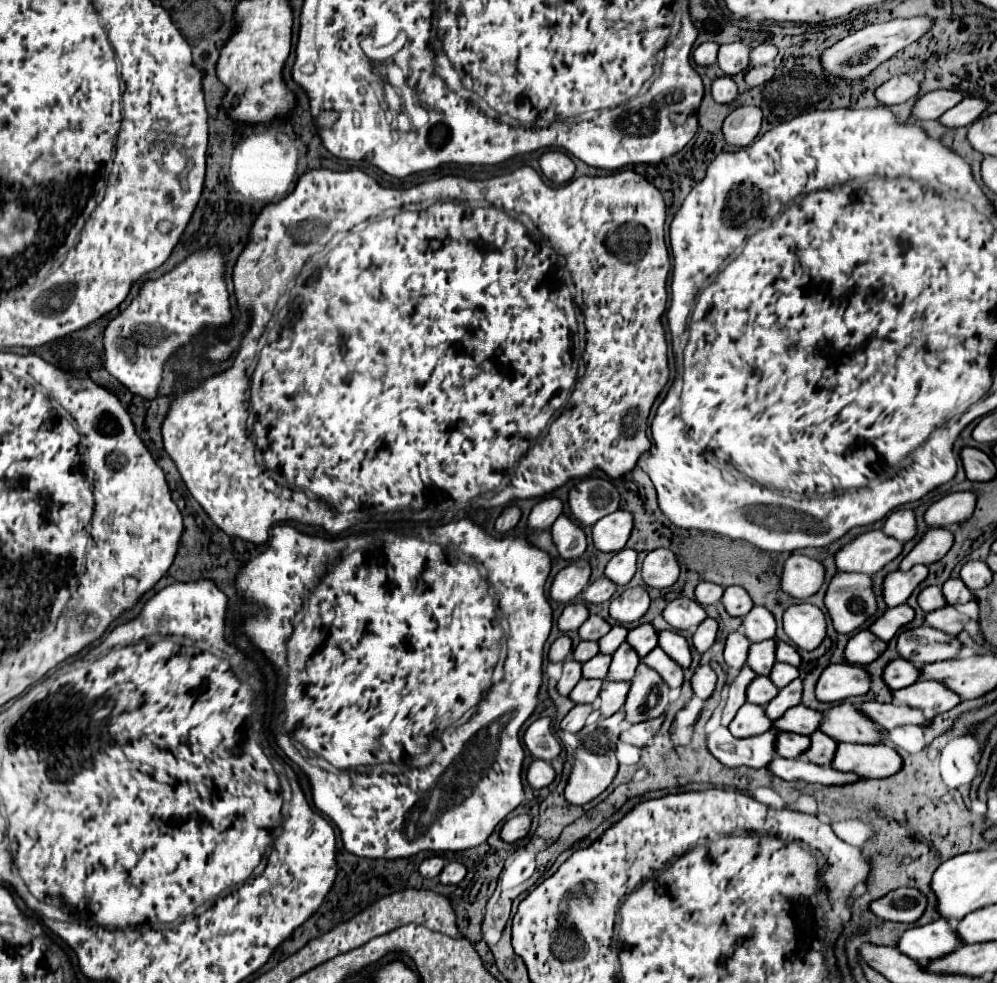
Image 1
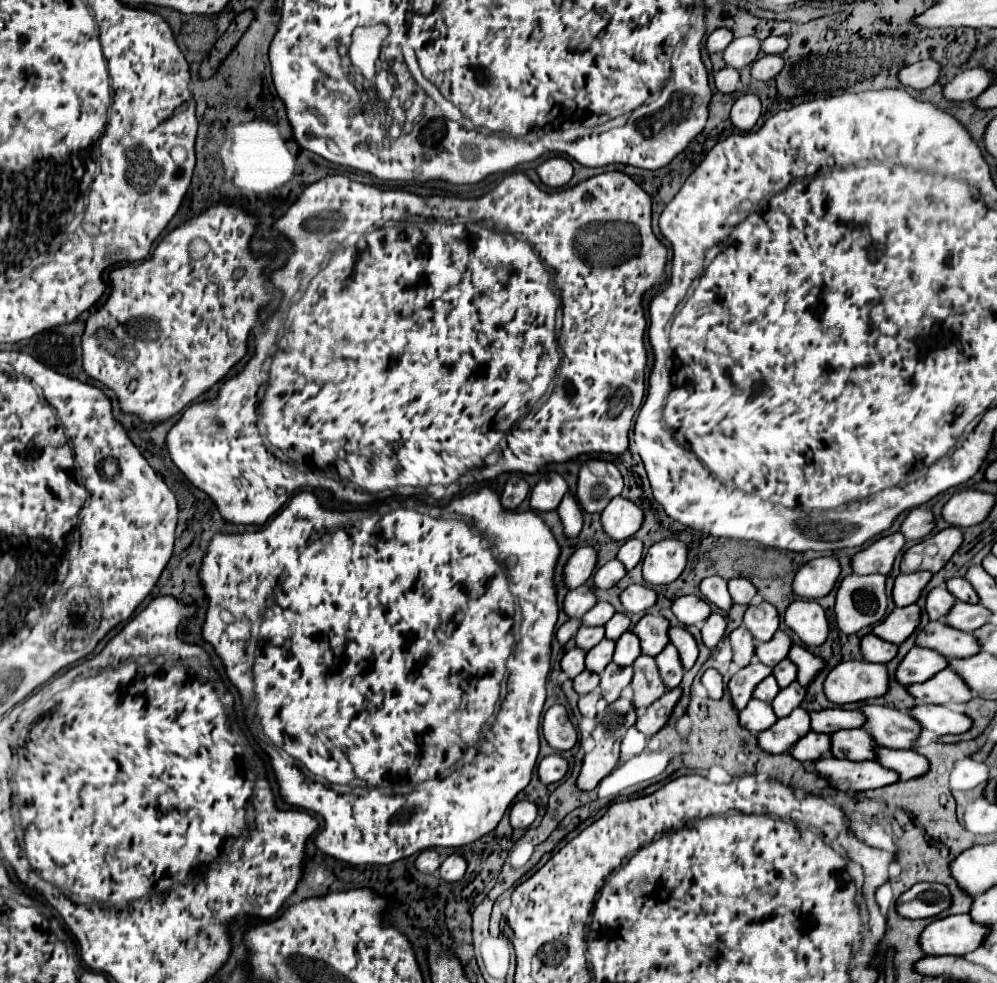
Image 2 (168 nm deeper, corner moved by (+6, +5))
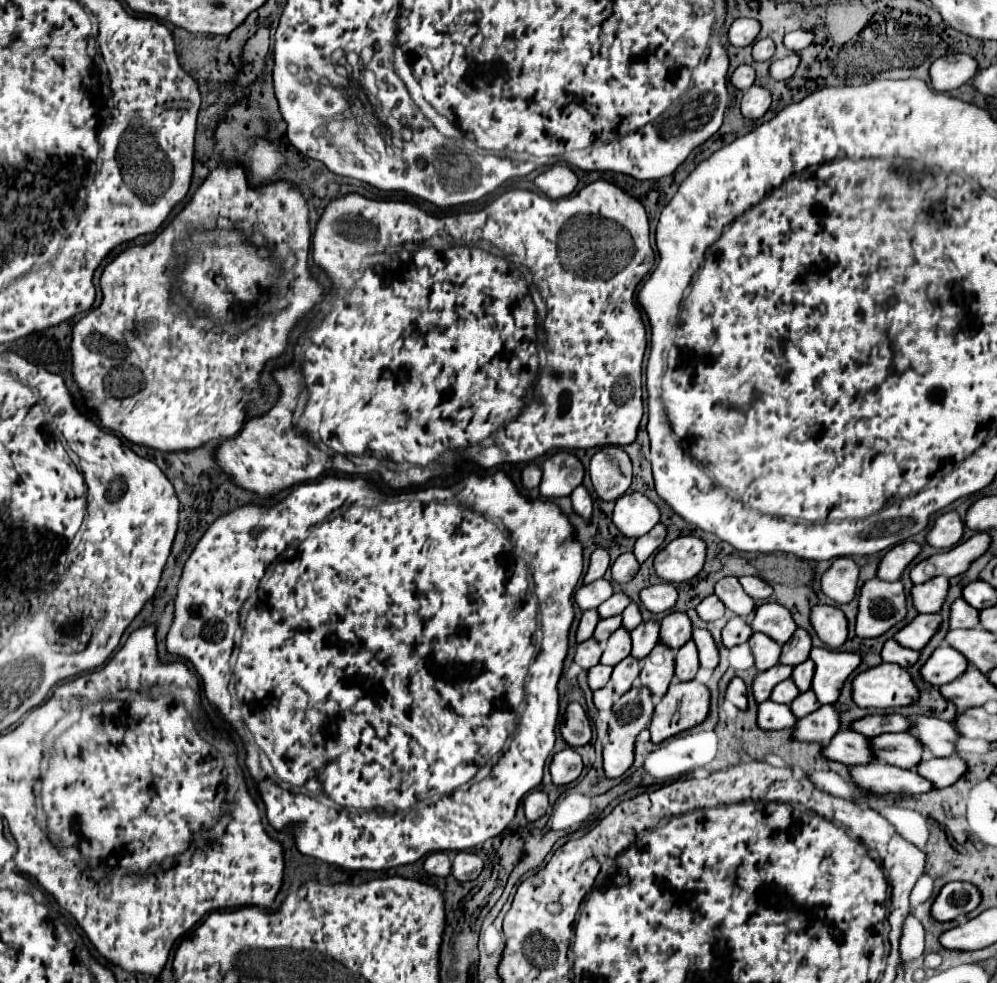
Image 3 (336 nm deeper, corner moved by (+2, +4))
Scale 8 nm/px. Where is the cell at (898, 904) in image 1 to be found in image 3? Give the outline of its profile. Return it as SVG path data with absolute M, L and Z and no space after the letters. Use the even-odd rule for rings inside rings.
M953 881L939 891L937 899L933 901L931 915L937 921L953 921L957 915L971 913L979 903L981 893L977 891L977 887L965 881Z

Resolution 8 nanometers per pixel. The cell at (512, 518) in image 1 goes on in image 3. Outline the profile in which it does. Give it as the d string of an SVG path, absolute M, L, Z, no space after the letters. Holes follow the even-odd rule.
M537 463L525 465L525 469L523 469L523 473L521 473L521 481L523 481L523 485L525 485L527 489L537 487L539 481L541 481L541 467L539 467Z

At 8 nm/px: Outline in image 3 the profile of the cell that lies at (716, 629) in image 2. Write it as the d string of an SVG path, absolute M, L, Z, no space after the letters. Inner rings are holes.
M733 617L725 625L725 629L723 629L721 635L723 635L723 645L725 647L735 647L735 645L741 645L741 643L749 641L749 637L753 635L753 629L751 629L751 625L745 619Z

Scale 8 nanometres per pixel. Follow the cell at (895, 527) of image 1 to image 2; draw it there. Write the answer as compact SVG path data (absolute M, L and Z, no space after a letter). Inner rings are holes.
M913 508L905 520L901 522L899 532L907 538L907 540L921 540L925 538L931 530L933 530L935 522L933 522L933 514L927 508Z

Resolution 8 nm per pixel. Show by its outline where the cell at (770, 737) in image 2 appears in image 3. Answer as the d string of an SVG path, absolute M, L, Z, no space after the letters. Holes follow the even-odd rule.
M823 705L821 711L815 711L797 721L793 737L799 741L829 743L829 739L833 739L839 727L841 727L839 711L833 705Z

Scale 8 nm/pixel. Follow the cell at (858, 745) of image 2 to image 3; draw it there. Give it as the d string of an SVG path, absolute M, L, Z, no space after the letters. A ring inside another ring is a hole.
M891 733L873 737L873 751L879 761L901 769L917 769L917 763L923 761L923 745L911 733Z

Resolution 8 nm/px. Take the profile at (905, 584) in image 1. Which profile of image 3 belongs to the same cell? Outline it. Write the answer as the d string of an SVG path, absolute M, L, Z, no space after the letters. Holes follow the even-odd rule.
M937 577L913 587L913 605L919 613L939 613L949 591L949 579Z

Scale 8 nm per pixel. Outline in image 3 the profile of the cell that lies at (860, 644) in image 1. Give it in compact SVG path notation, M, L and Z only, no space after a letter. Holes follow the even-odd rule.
M889 639L881 651L881 657L885 663L897 663L901 667L911 667L917 663L919 659L919 651L913 651L913 649L907 649L903 645L899 645L895 639Z

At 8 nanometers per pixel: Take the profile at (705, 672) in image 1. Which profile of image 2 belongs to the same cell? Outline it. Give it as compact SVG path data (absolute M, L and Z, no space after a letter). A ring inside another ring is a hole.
M705 670L701 676L701 684L705 686L709 698L721 698L723 696L723 680L717 670Z

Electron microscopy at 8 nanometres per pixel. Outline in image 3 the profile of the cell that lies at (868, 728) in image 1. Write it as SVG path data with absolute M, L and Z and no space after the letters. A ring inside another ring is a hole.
M921 717L921 719L913 719L913 729L919 731L919 739L929 755L949 757L957 753L955 741L959 739L959 731L953 723L935 717Z

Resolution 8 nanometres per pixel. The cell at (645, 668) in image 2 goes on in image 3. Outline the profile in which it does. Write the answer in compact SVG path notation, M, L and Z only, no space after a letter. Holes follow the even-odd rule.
M657 643L651 655L643 659L643 671L639 675L639 681L641 685L649 687L653 697L659 701L665 695L673 675L675 675L675 653L673 649L665 647L665 643Z

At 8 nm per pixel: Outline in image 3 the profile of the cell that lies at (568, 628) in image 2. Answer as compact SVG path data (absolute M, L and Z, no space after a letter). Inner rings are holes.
M589 609L589 611L585 611L585 613L583 613L583 617L581 617L581 621L579 621L577 633L575 633L577 643L581 643L581 641L589 639L589 637L593 635L593 631L595 631L597 623L599 623L599 613L597 613L597 609Z

